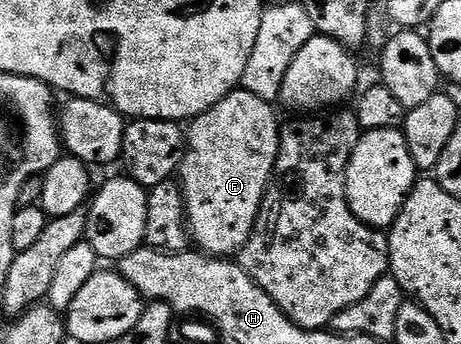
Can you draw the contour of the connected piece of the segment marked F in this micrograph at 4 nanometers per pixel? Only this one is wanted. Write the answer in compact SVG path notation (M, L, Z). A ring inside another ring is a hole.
M237 88L225 96L213 108L190 123L187 135L187 150L177 171L177 182L183 192L183 204L187 215L187 228L200 251L212 256L235 256L243 249L255 227L275 161L279 155L279 131L281 122L275 119L276 107L253 96L253 92Z

